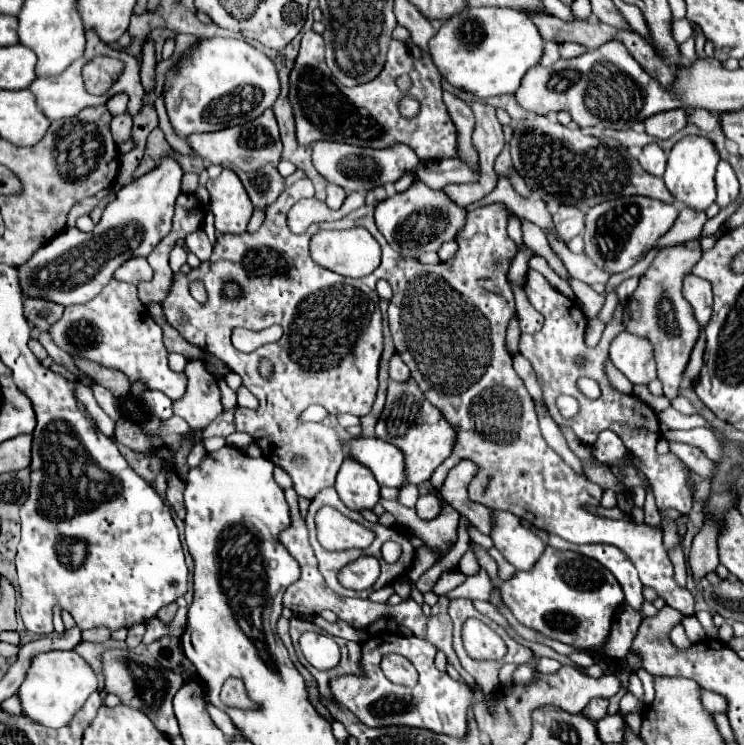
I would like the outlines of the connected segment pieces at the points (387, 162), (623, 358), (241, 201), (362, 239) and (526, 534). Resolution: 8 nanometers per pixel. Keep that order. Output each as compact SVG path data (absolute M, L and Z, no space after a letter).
M319 140L313 142L313 166L317 172L331 184L341 186L347 194L351 192L369 192L387 182L397 182L405 172L415 170L419 164L417 154L407 146L393 146L393 150L369 150L343 142Z
M627 330L619 332L609 346L609 358L615 368L631 380L631 384L649 384L657 378L653 346L637 334Z
M223 170L219 178L209 180L207 190L211 194L211 210L215 214L215 228L219 232L241 234L253 212L253 204L233 170Z
M351 228L351 230L319 230L311 238L311 258L347 278L363 278L369 276L381 262L381 248L377 240L365 228Z
M503 510L495 512L495 528L491 538L495 548L517 570L531 570L545 550L545 542L539 536L535 536L529 528L523 528L517 516Z

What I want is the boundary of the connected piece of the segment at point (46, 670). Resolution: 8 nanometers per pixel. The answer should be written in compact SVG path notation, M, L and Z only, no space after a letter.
M57 650L37 654L25 682L19 688L23 710L29 718L49 728L65 726L75 712L85 704L91 692L97 690L97 674L75 650Z

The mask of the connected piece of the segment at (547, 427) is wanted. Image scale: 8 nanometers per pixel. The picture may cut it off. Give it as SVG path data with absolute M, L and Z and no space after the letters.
M535 406L535 412L537 412L537 418L539 418L541 434L543 434L543 438L547 440L547 444L549 444L565 462L569 462L569 466L571 466L573 470L581 472L581 460L569 450L565 436L561 434L557 422L549 416L547 408L545 408L545 406Z

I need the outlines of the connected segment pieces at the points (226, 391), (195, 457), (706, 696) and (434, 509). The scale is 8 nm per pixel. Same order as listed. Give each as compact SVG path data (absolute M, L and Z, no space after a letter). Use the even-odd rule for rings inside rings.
M219 380L219 390L221 390L221 398L223 398L223 408L225 408L225 410L237 406L237 396L235 396L235 392L225 384L225 380Z
M197 442L191 450L189 450L189 456L187 456L187 464L193 468L193 466L199 466L199 462L203 460L205 456L205 450L203 450L203 444Z
M701 690L701 704L705 706L705 710L715 710L715 712L725 712L725 698L721 698L719 694Z
M423 494L423 496L419 496L419 500L417 500L415 512L417 512L417 516L423 518L423 520L433 520L433 518L441 512L441 504L439 504L439 500L437 500L435 496Z

